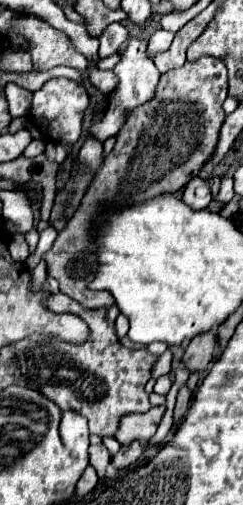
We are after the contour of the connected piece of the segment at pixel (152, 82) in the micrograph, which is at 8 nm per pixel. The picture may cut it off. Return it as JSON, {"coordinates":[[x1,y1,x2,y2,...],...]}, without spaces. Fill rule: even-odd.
{"coordinates":[[129,39,129,41,127,41,127,45,125,45,125,49,123,49,123,53,121,53,121,59,119,59,119,63,115,65,113,71,115,71,115,75,119,77,119,85,117,85,117,89,111,93,111,99,113,99,113,101,109,101,109,111,107,111,99,121,91,123,89,129,87,129,87,137,97,139,99,143,105,143,109,137,113,137,113,135,121,129,121,125,123,125,127,113,129,113,133,107,137,107,137,105,141,105,141,103,147,103,147,101,153,97,155,87,157,87,159,77,161,77,159,71,157,71,157,67,155,67,155,63,153,63,153,61,149,59,149,55,147,55,147,43,141,41,141,39]]}

